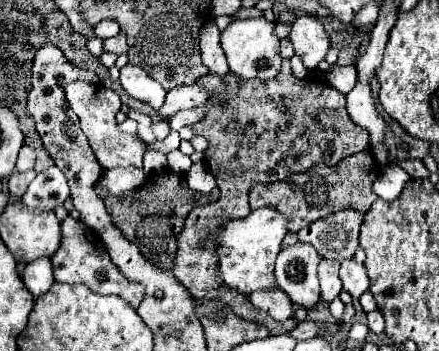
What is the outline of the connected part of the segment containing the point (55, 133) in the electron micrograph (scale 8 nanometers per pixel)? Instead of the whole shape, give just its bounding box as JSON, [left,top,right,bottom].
[27,45,113,233]

